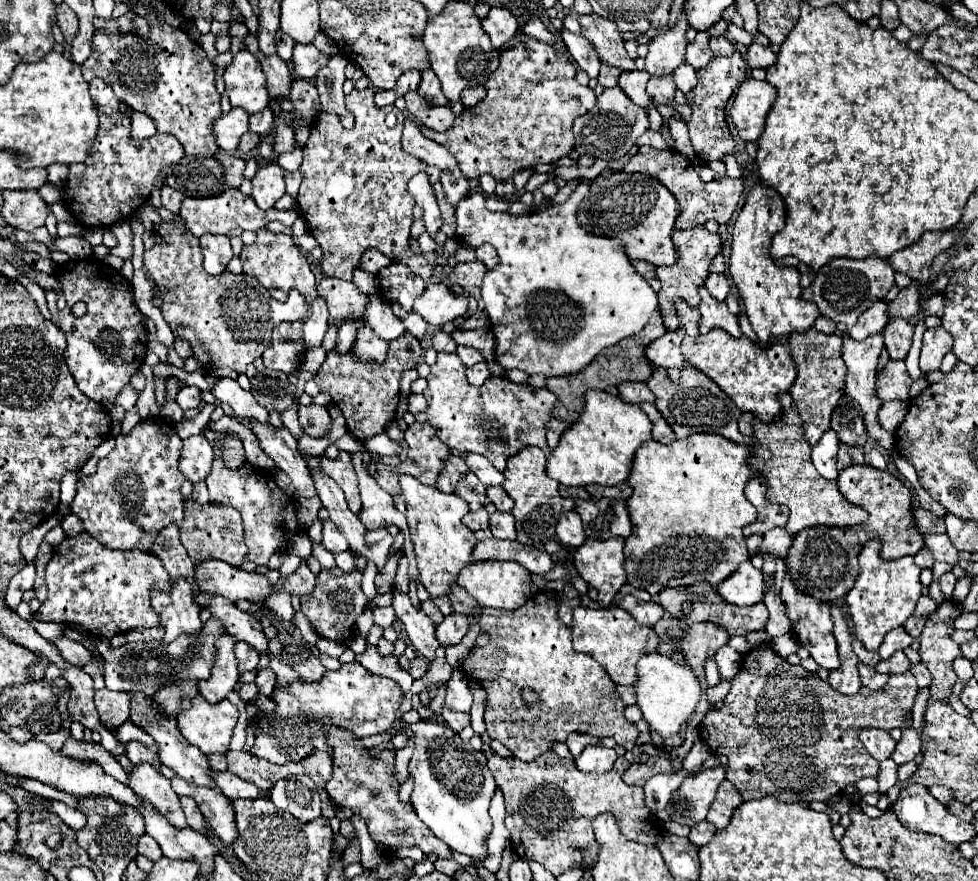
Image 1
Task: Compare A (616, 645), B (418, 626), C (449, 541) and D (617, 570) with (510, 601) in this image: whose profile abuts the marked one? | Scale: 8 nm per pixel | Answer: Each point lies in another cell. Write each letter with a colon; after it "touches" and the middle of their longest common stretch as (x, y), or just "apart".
A: apart
B: apart
C: touches (460, 571)
D: apart

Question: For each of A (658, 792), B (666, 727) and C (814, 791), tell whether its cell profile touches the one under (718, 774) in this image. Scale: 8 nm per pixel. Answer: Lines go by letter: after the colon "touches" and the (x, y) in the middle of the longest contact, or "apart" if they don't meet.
A: touches (676, 790)
B: apart
C: touches (725, 772)

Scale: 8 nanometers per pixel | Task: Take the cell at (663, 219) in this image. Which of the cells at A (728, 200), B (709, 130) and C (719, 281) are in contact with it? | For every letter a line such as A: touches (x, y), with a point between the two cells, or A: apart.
A: touches (664, 186)
B: apart
C: apart

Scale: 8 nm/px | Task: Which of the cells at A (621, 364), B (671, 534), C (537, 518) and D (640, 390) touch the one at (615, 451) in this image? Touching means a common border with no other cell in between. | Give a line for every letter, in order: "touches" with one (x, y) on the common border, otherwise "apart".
A: touches (584, 402)
B: touches (634, 457)
C: touches (546, 471)
D: touches (626, 401)

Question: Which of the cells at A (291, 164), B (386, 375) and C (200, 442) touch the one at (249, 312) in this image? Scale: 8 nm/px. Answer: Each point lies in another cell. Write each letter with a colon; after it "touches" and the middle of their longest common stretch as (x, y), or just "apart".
A: apart
B: apart
C: apart

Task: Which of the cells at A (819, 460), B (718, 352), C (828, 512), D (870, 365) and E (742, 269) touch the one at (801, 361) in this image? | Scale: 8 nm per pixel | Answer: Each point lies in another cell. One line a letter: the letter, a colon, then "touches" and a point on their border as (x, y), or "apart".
A: touches (821, 436)
B: touches (794, 364)
C: touches (801, 418)
D: touches (845, 365)
E: touches (800, 331)

